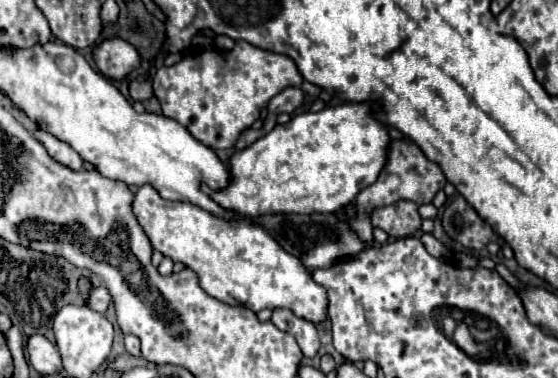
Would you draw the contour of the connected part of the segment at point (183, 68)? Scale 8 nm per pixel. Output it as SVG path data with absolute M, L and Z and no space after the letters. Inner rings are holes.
M237 41L231 51L213 51L209 57L205 57L205 51L199 53L201 57L193 57L193 53L189 51L171 69L157 71L153 77L153 89L155 89L155 97L161 103L163 115L185 125L195 139L199 139L201 143L213 149L233 147L239 133L251 127L259 119L259 111L267 107L273 95L277 95L283 87L289 85L299 87L303 83L303 75L299 73L291 57L253 47L247 41ZM259 53L263 53L265 57L261 59ZM209 83L213 85L219 83L223 87L219 95L213 97L217 99L215 107L205 111L203 107L209 97L207 93Z

